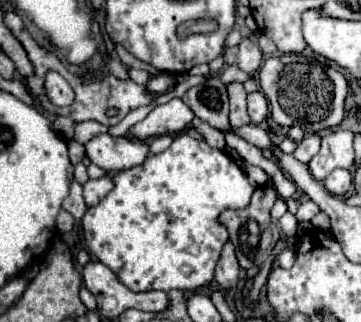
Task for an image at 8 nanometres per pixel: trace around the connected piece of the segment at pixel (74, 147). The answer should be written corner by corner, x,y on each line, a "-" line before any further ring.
68,141
68,157
72,165
78,165
84,159
84,155
86,155
84,145
80,145
78,141

